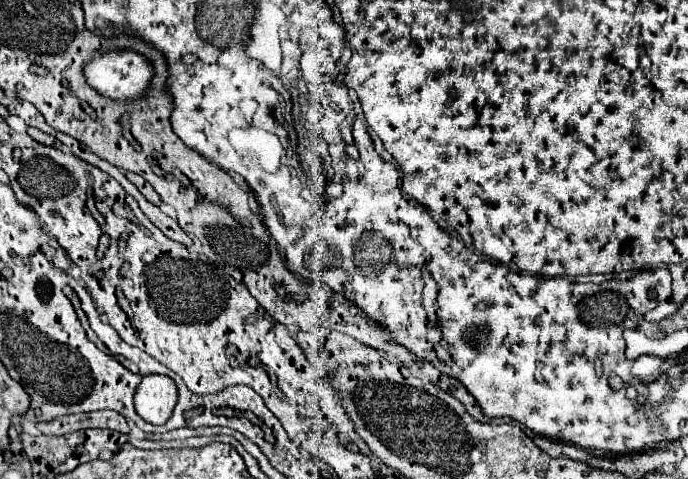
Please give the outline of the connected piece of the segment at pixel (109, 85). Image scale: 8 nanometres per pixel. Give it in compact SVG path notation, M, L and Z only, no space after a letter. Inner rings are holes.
M105 52L95 56L83 70L89 86L113 100L137 100L153 76L149 62L135 52Z

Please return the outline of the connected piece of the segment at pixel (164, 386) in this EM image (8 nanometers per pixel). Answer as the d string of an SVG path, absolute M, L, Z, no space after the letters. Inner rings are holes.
M149 374L135 392L137 414L151 424L165 424L177 404L177 386L171 378Z

